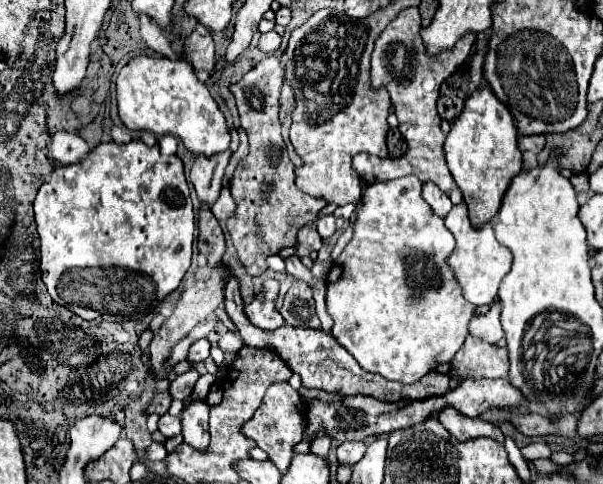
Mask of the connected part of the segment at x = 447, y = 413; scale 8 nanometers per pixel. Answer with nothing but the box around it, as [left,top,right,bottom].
[439,406,503,442]

